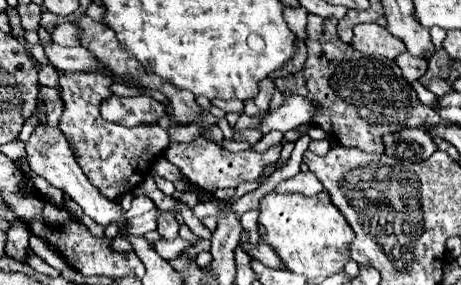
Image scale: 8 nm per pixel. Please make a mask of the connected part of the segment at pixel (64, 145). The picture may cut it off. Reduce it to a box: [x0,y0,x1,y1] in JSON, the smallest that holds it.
[25,124,127,228]

